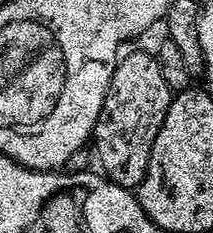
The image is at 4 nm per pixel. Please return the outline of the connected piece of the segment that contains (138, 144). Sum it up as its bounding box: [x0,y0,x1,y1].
[91,52,171,191]

